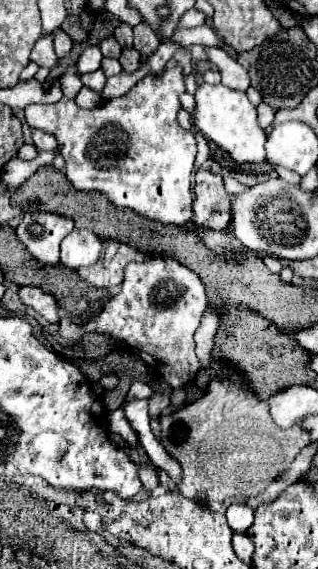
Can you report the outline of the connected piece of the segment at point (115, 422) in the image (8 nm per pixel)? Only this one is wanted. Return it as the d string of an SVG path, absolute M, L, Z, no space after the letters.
M116 409L114 413L108 415L108 427L110 427L110 433L120 435L120 437L126 441L126 447L128 447L128 449L134 449L134 447L138 445L138 435L136 435L134 429L130 427L130 423L126 421L122 409Z

